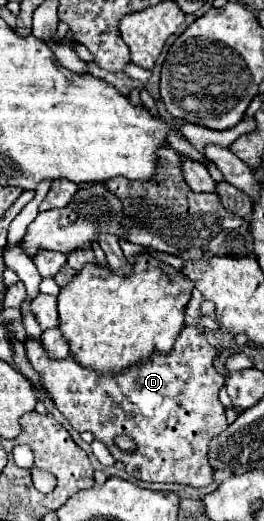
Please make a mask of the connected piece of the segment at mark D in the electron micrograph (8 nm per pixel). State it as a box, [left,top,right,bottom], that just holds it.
[24,326,226,488]

